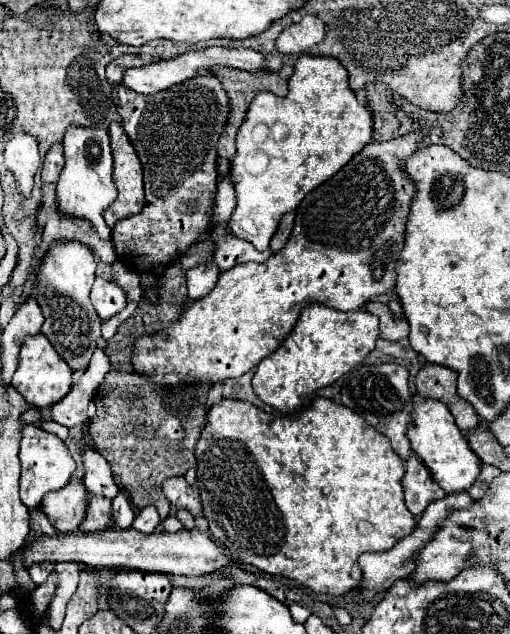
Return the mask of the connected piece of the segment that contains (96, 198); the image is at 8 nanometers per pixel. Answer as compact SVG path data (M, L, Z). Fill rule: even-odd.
M72 127L66 131L62 145L66 165L56 183L56 211L66 217L80 217L90 221L98 233L110 233L110 227L104 221L104 211L116 199L116 185L112 179L114 161L108 131Z

